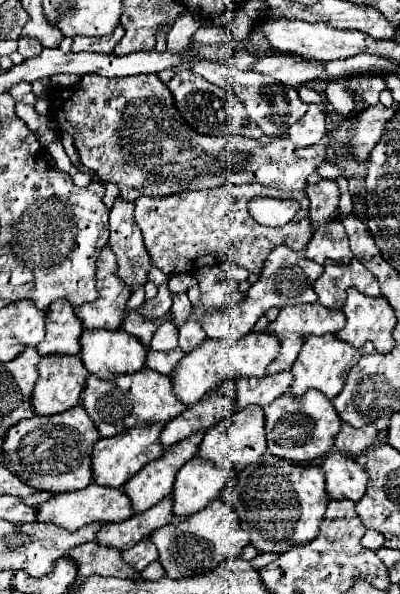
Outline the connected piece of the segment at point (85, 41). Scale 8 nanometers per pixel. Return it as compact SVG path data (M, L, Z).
M118 25L110 35L104 37L74 37L72 43L72 53L80 53L80 51L88 51L88 53L100 53L100 55L110 55L116 47L116 43L122 39L124 35L124 27Z

